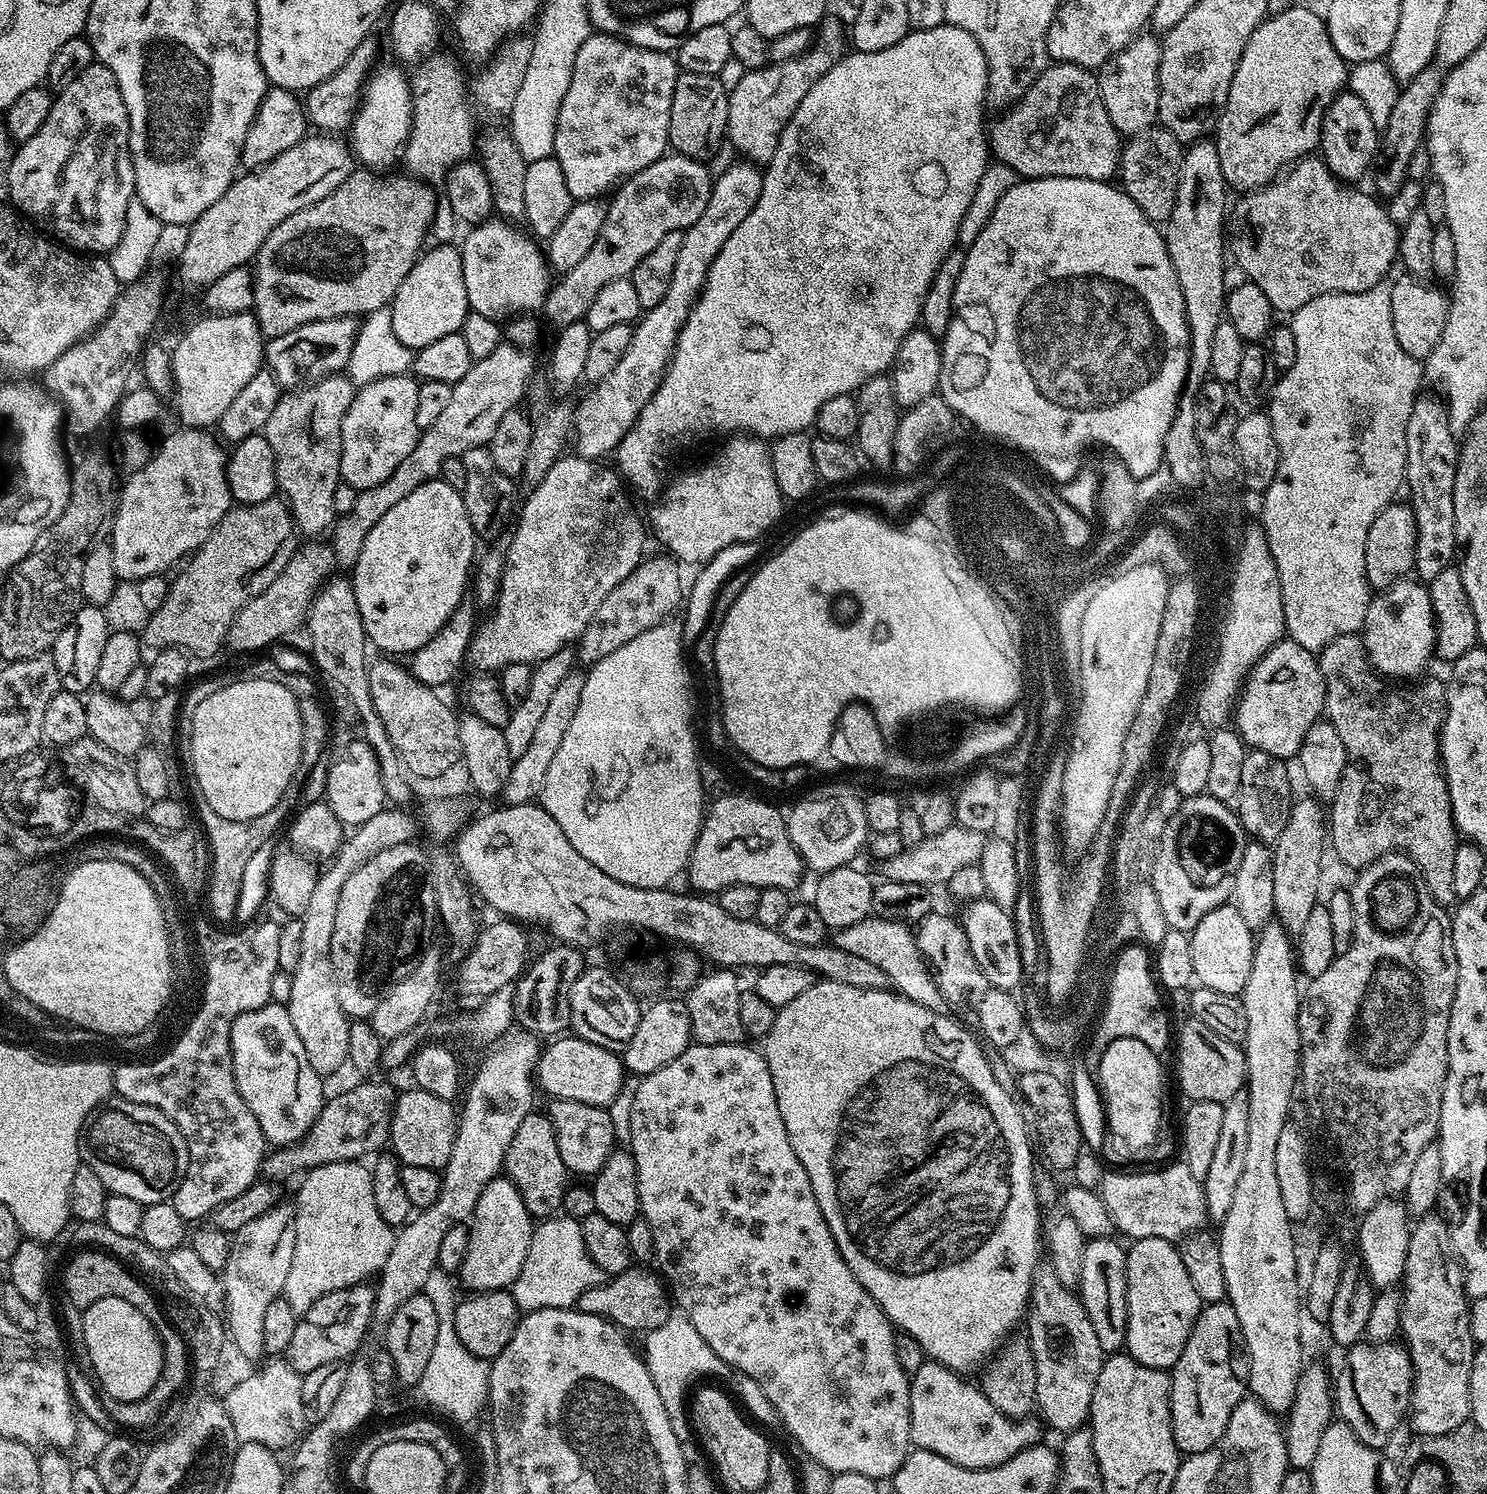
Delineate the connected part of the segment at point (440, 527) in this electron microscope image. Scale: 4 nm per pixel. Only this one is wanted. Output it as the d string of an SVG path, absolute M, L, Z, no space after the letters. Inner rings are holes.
M439 478L418 486L418 490L406 494L406 498L402 498L402 502L397 502L389 512L382 514L382 518L378 518L378 522L370 530L370 534L366 534L366 542L362 542L362 550L358 554L355 564L351 565L350 568L354 598L358 602L358 614L362 618L364 635L370 641L371 647L373 644L374 647L381 648L384 651L381 653L384 654L396 654L392 652L411 654L422 646L426 646L426 642L430 642L434 638L434 634L438 634L438 630L442 630L442 626L454 614L456 607L465 599L464 588L466 592L470 584L470 573L473 571L474 561L478 556L476 544L478 545L478 537L470 526L470 518L466 514L463 495L457 488Z

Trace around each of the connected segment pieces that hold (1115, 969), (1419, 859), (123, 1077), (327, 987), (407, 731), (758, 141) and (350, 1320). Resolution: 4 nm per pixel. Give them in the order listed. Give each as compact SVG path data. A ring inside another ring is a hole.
M1136 942L1121 948L1112 965L1111 980L1106 993L1108 1001L1104 1004L1104 1013L1101 1014L1100 1021L1096 1024L1096 1033L1092 1036L1092 1044L1096 1050L1107 1048L1110 1042L1114 1042L1118 1038L1134 1038L1138 1042L1150 1046L1152 1052L1164 1054L1168 1048L1168 1012L1164 1009L1163 1002L1160 1001L1160 995L1162 992L1154 975L1154 960L1149 949Z
M1359 635L1339 636L1334 638L1318 654L1322 678L1324 679L1324 711L1323 715L1332 723L1334 730L1342 738L1342 746L1346 746L1346 770L1342 770L1342 782L1336 791L1336 797L1330 802L1330 848L1350 870L1365 868L1370 862L1382 858L1387 852L1404 852L1418 866L1430 894L1445 906L1457 903L1454 894L1454 850L1458 843L1456 823L1452 817L1450 794L1444 777L1444 765L1440 763L1440 728L1444 724L1444 712L1448 709L1448 694L1443 683L1436 680L1421 679L1419 682L1393 682L1376 671L1370 662L1368 652L1364 649L1363 639Z
M261 919L252 928L253 932L256 933L252 941L245 942L240 948L236 948L233 953L228 953L228 956L221 957L218 960L218 988L208 988L207 999L205 1000L203 1011L200 1012L200 1015L196 1016L196 1024L192 1025L188 1035L184 1036L184 1040L180 1042L179 1048L176 1048L176 1051L172 1052L172 1055L168 1056L168 1059L162 1060L155 1067L145 1067L135 1062L129 1062L129 1064L120 1065L117 1063L114 1068L115 1095L121 1100L149 1104L158 1110L162 1110L162 1114L166 1114L166 1118L170 1118L176 1123L178 1130L182 1134L182 1138L186 1142L186 1146L188 1147L188 1169L170 1202L174 1206L174 1210L178 1210L178 1214L182 1214L182 1218L189 1222L200 1220L203 1216L204 1219L211 1217L212 1211L218 1206L222 1206L222 1202L230 1202L230 1198L238 1198L238 1194L242 1194L242 1190L246 1190L252 1184L255 1184L262 1172L262 1165L266 1155L266 1141L262 1130L258 1126L258 1122L254 1118L254 1114L250 1110L250 1106L246 1106L246 1102L242 1102L242 1094L238 1094L238 1086L232 1073L232 1024L242 1014L246 1014L250 1010L258 1010L262 1006L266 1006L273 999L272 983L275 982L276 976L278 977L278 973L280 972L280 967L278 966L278 934L280 933L281 925L279 923L275 924L272 920L263 920Z
M386 806L370 822L355 825L345 835L336 855L331 857L325 872L321 871L316 878L314 890L310 893L310 902L306 905L302 917L302 955L298 958L298 966L290 973L292 986L288 990L286 1007L294 1028L298 1033L316 1073L322 1078L345 1067L349 1052L349 1017L338 1001L338 988L334 978L334 966L330 958L330 941L334 939L334 917L338 911L338 898L342 894L342 886L346 886L346 878L358 870L374 854L386 850L390 846L409 843L416 832L416 824L412 816L400 806Z
M380 658L384 660L373 659L371 661L368 670L368 681L370 682L370 698L374 702L374 710L378 714L378 718L382 718L382 726L386 726L386 734L390 734L390 742L396 747L396 753L399 754L400 759L407 771L411 773L413 777L416 776L440 776L443 772L448 772L452 768L452 763L461 759L460 755L460 721L457 713L452 713L452 708L446 701L440 697L441 693L437 689L426 686L422 682L418 682L418 678L414 678L414 674L407 667L404 668L400 664L395 664L395 659L392 658Z
M830 14L825 15L814 32L812 45L790 62L767 63L763 68L750 68L728 94L727 143L740 151L741 157L766 166L774 158L782 130L794 118L798 102L806 98L810 86L822 78L846 52L846 28Z
M368 1282L322 1294L322 1298L303 1309L302 1318L297 1319L294 1338L290 1338L286 1353L288 1365L303 1374L318 1370L318 1366L326 1366L326 1362L347 1361L355 1357L359 1353L356 1351L359 1350L364 1335L368 1332L368 1324L373 1323L372 1311L375 1301L376 1293L373 1285Z

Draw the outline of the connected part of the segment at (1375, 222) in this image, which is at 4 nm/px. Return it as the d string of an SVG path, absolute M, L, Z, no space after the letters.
M1309 154L1303 160L1296 161L1277 179L1275 182L1267 184L1265 188L1248 190L1243 193L1240 201L1235 201L1234 211L1230 216L1230 256L1236 259L1236 264L1245 272L1247 279L1258 286L1270 298L1270 306L1277 313L1285 312L1291 314L1296 312L1306 302L1310 302L1319 296L1325 296L1331 292L1365 292L1374 286L1385 283L1388 271L1392 268L1392 263L1397 263L1400 256L1400 236L1401 229L1388 216L1388 209L1375 195L1356 196L1352 200L1352 192L1345 181L1339 180L1337 176L1326 166L1326 162L1316 154Z

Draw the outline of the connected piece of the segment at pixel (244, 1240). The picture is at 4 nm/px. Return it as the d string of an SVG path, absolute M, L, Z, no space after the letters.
M281 1202L276 1204L270 1210L266 1210L262 1214L258 1214L258 1218L254 1218L254 1222L246 1222L246 1226L242 1226L242 1230L238 1230L232 1237L232 1245L230 1246L230 1258L226 1262L222 1273L223 1281L223 1297L224 1304L223 1309L228 1310L228 1316L226 1315L226 1332L232 1340L236 1343L236 1348L245 1356L248 1360L256 1360L259 1356L265 1355L264 1342L262 1340L262 1330L264 1328L266 1319L266 1306L270 1306L270 1302L281 1299L284 1287L286 1286L286 1274L290 1274L290 1262L294 1262L294 1234L296 1233L296 1209L291 1203Z

